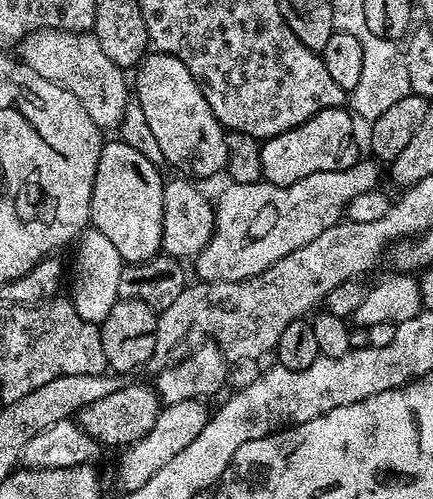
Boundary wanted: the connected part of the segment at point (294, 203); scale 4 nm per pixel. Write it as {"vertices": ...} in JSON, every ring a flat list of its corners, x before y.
{"vertices":[[356,160,345,170,313,172,313,176,305,176,288,186,275,186,266,180,253,184,227,184,219,202,217,198,213,236,193,262,196,272,199,273,198,277,205,282,236,282,252,278,277,260,289,256,289,252,301,248,301,244,309,244,309,240,321,236,325,228,329,228,344,217,354,197,376,189,380,185,378,183,380,163,375,160,370,161]]}

